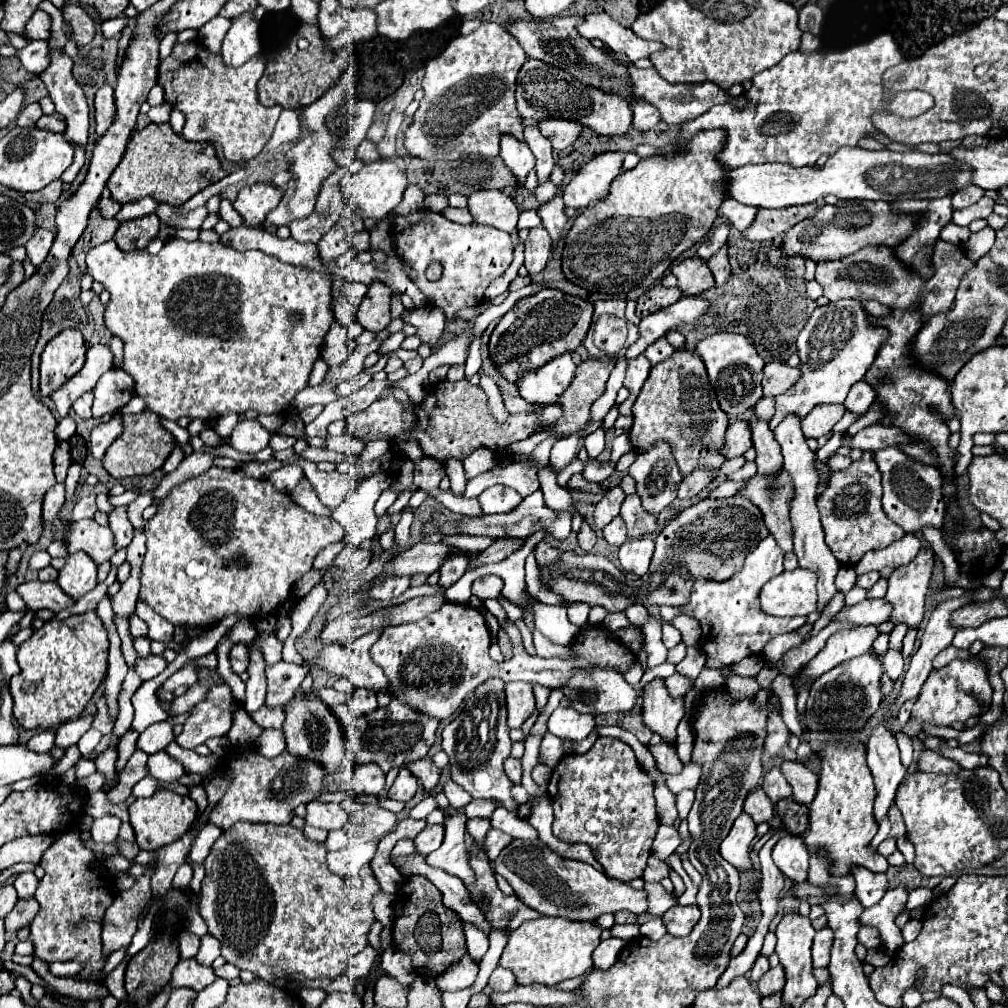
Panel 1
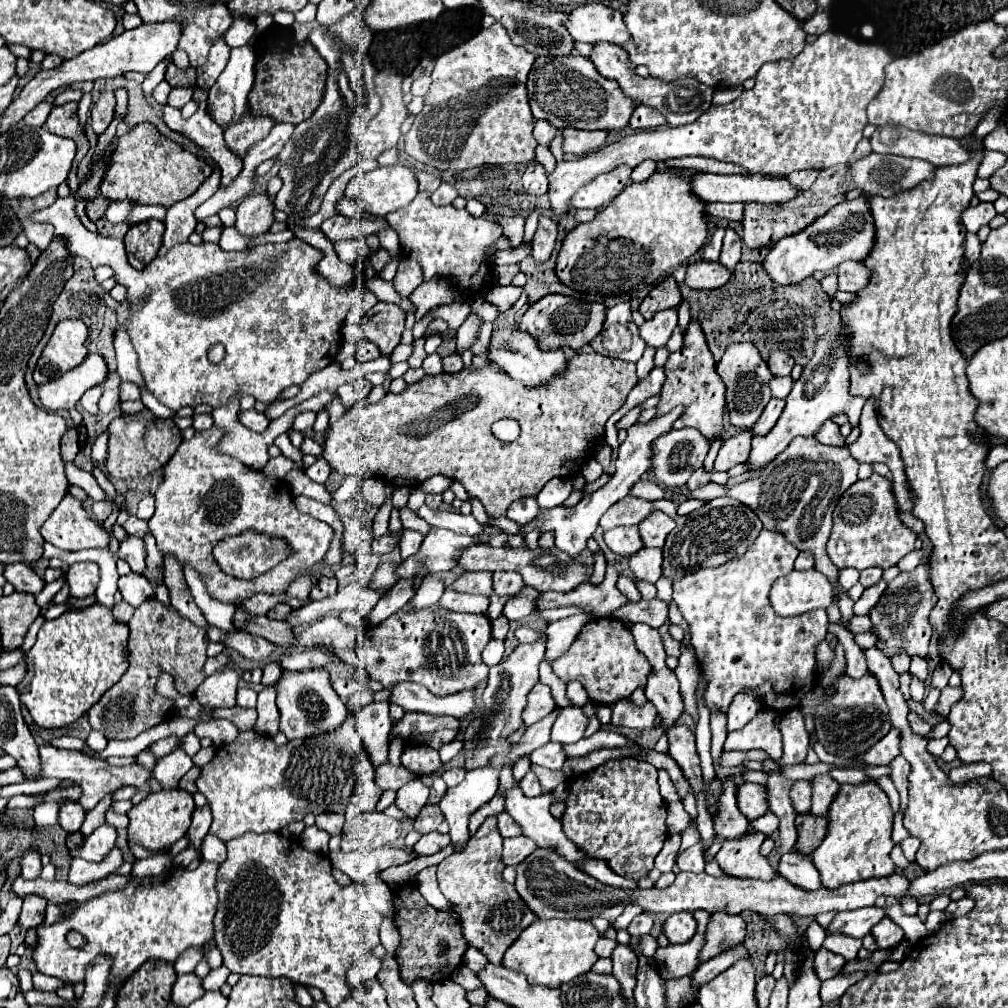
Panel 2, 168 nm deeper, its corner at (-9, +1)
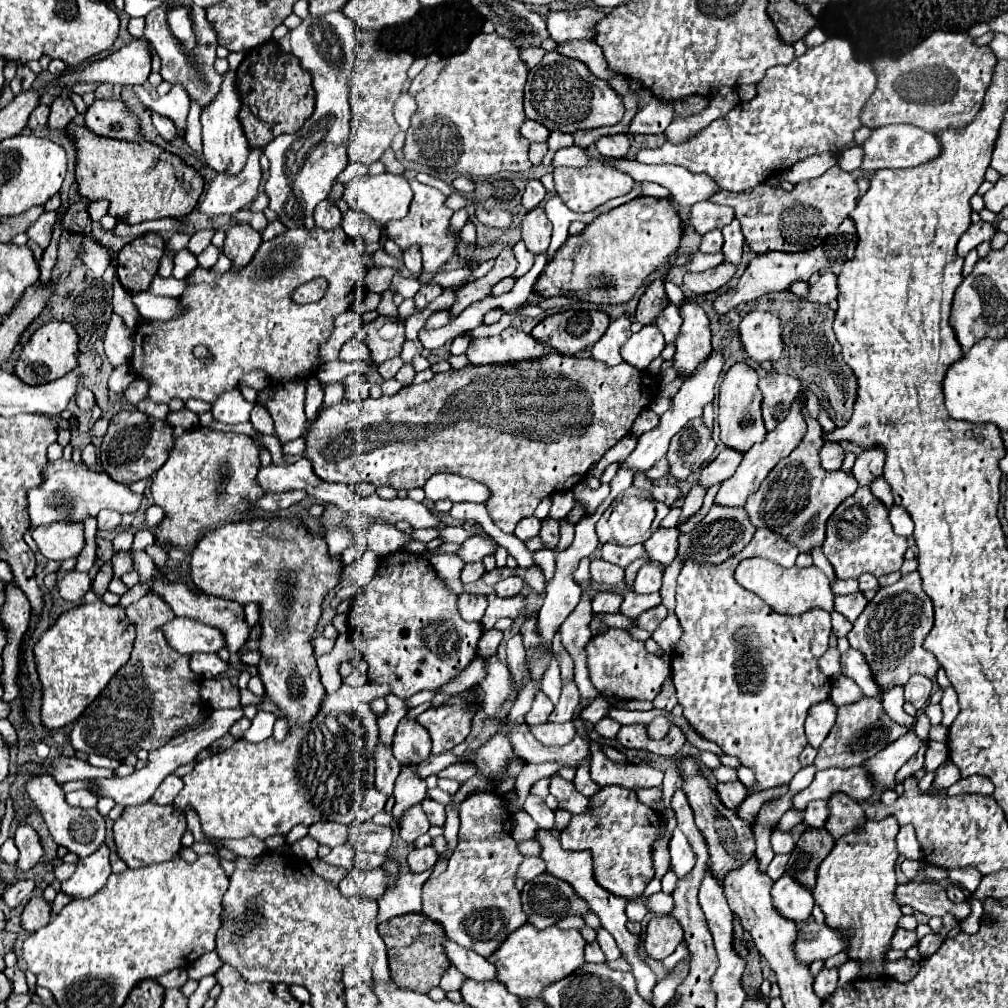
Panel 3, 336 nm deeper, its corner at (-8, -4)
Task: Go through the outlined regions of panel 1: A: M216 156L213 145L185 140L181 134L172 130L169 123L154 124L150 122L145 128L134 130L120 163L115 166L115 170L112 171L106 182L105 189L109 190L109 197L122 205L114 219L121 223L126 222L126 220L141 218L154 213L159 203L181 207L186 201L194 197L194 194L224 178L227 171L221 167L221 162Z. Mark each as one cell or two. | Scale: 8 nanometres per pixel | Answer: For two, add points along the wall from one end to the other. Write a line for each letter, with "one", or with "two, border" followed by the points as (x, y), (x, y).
A: two, border (159, 202), (151, 196), (145, 196), (127, 201), (122, 205)

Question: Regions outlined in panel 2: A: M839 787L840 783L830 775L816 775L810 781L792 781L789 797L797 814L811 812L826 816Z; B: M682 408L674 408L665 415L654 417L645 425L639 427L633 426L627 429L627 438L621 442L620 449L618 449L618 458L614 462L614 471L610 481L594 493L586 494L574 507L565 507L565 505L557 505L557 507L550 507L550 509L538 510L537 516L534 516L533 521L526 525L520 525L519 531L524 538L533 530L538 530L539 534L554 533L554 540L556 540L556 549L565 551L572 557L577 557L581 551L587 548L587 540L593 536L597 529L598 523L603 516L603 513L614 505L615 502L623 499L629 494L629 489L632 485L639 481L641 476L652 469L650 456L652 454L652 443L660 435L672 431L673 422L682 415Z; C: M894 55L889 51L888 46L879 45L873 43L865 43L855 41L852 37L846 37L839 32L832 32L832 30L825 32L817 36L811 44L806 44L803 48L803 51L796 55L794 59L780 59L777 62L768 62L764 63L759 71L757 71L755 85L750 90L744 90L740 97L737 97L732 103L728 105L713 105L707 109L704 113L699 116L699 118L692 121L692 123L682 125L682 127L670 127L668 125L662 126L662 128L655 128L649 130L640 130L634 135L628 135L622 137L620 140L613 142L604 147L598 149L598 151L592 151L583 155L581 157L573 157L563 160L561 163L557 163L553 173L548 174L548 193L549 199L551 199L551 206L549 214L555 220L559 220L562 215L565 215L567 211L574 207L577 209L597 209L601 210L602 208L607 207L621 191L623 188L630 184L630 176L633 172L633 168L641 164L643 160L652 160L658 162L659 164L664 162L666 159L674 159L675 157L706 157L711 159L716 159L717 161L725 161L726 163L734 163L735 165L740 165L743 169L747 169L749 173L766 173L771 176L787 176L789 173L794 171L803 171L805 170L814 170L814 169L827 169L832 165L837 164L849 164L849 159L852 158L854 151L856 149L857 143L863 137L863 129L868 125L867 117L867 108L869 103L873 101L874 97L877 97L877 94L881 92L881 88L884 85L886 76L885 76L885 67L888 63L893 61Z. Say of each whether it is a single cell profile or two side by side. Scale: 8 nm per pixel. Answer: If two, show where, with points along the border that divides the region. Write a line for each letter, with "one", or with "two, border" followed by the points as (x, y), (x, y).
A: two, border (810, 781), (809, 796), (810, 811)
B: one
C: two, border (632, 168), (628, 164), (619, 163), (610, 170), (597, 174), (571, 198), (572, 206)

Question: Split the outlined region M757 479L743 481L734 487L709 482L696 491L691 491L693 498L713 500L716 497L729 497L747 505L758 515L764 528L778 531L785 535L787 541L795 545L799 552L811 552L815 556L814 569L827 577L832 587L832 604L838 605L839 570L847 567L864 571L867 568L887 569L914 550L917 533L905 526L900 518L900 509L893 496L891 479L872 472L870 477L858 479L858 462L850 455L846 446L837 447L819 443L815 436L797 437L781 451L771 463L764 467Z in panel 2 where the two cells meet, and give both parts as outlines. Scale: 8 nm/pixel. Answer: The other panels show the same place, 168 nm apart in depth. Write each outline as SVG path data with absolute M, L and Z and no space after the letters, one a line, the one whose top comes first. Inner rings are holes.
M800 436L789 443L764 469L757 479L743 481L734 487L709 482L700 489L691 491L691 495L693 498L709 501L724 496L737 500L755 511L765 529L785 535L787 541L795 545L799 552L811 552L815 556L814 569L827 577L832 587L832 604L838 605L840 569L828 558L826 546L837 502L844 491L858 481L857 460L850 455L846 446L825 445L819 443L815 436Z
M872 472L870 477L858 479L839 498L832 513L832 529L826 546L828 558L837 569L847 567L864 571L867 568L887 569L914 550L917 533L905 526L893 496L891 479Z

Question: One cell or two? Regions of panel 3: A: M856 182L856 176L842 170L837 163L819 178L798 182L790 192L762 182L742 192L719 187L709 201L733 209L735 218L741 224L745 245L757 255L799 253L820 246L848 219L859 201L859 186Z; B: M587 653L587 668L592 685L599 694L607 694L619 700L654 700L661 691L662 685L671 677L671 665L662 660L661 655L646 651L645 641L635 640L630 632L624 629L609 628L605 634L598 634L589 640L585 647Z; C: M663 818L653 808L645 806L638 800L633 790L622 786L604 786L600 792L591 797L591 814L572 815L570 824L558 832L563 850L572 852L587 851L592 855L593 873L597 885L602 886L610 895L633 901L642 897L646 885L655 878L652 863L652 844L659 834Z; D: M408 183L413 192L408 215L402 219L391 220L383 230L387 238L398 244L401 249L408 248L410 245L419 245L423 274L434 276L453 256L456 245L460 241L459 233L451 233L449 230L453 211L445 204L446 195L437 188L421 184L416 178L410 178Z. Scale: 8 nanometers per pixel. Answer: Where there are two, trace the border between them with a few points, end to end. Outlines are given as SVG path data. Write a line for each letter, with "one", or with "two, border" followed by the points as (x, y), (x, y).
A: one
B: one
C: one
D: one

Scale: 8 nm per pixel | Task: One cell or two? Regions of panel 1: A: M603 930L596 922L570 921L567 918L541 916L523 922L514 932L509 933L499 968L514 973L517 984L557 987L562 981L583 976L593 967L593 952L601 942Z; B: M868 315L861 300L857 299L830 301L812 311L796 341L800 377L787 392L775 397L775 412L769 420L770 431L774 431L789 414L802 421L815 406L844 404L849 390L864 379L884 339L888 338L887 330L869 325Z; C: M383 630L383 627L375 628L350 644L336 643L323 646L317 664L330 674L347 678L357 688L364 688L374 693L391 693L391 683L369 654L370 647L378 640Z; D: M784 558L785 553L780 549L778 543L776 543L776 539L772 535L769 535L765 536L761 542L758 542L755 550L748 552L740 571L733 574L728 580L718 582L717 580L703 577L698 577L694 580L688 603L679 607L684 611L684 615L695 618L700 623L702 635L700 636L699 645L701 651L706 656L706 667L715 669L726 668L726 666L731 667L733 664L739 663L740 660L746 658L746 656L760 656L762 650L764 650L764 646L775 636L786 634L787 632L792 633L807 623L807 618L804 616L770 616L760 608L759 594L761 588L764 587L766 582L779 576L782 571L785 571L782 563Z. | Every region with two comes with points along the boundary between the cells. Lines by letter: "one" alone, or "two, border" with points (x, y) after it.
A: one
B: one
C: one
D: one

